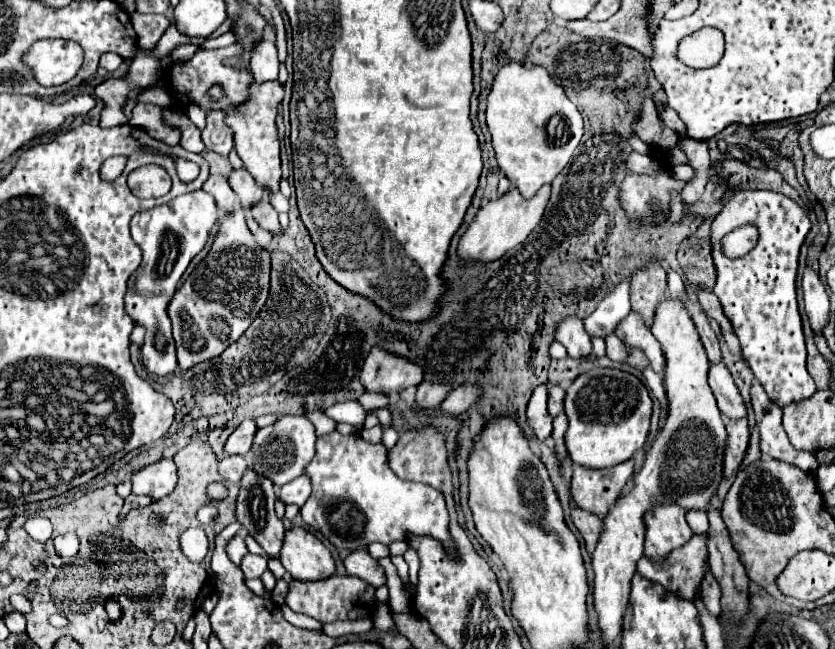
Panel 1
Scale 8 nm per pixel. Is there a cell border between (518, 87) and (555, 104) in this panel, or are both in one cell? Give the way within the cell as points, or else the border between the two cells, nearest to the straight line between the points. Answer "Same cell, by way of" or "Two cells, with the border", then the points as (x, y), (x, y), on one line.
Same cell, by way of (538, 96)

